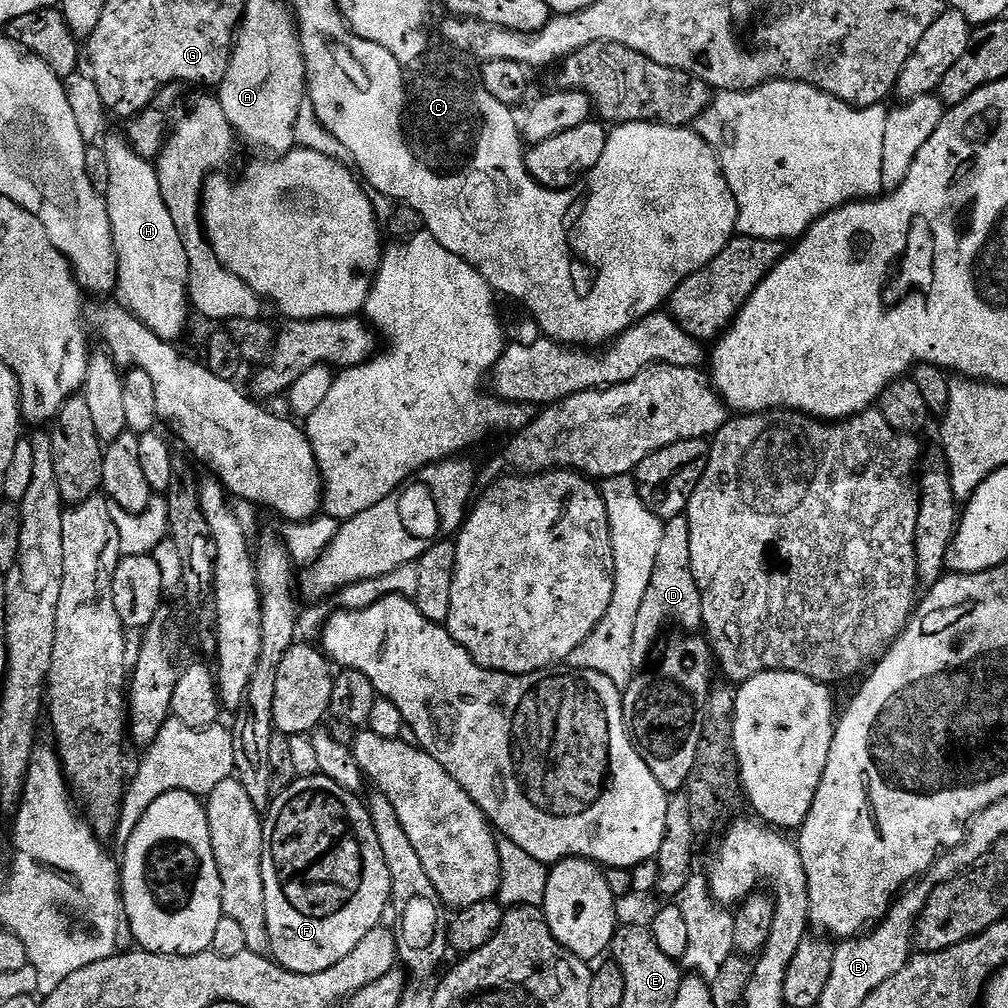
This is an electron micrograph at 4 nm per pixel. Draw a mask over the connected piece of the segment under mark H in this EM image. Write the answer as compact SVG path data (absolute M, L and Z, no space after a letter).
M105 135L102 147L106 163L110 166L110 186L102 195L108 201L110 230L118 258L116 288L124 295L123 303L128 311L133 312L151 332L158 334L158 338L169 342L179 341L179 336L188 324L188 312L190 313L186 246L182 246L182 234L178 234L178 226L174 226L174 218L170 218L170 210L166 210L162 186L158 186L155 163L139 156L123 135Z

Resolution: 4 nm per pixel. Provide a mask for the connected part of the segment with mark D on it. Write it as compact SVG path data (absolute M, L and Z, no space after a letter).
M687 515L676 516L665 523L662 530L662 543L658 545L658 558L654 562L654 574L650 574L650 586L642 598L642 607L638 609L638 619L634 626L634 646L632 647L633 669L640 670L645 667L648 655L652 652L652 643L660 636L660 631L673 620L676 624L688 628L684 630L696 630L703 625L702 618L702 594L698 590L698 582L694 582L694 574L690 570L690 526Z

